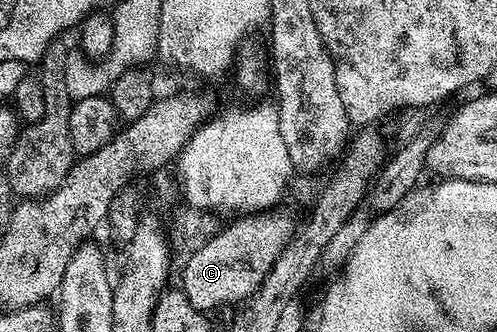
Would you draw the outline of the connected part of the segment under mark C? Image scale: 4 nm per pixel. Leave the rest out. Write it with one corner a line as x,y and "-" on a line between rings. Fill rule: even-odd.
256,212
237,218
240,218
237,222
230,223
216,234
214,232
200,246
195,247
182,268
180,288
188,303
200,313
209,313
208,310
234,300
245,301
263,283
295,232
294,222
284,222
284,212
276,212
273,215
272,212

